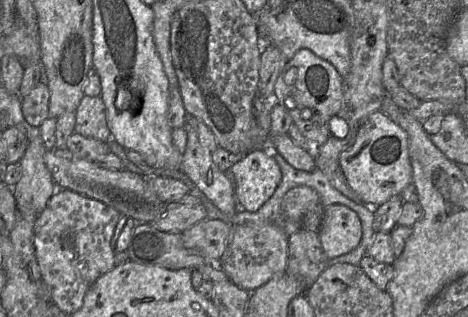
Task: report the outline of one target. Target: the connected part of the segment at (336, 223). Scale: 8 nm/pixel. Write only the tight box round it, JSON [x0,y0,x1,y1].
[319,204,362,259]

